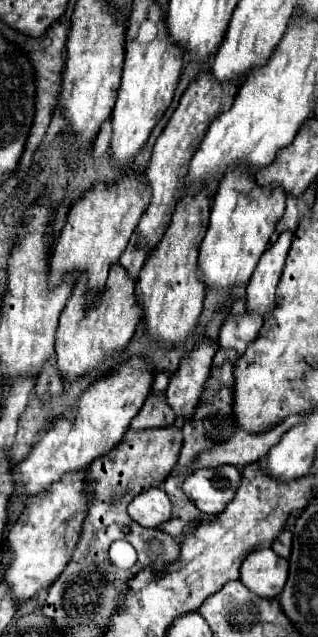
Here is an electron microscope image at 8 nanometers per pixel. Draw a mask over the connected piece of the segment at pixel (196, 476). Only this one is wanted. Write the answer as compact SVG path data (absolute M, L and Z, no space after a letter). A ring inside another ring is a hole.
M221 464L215 468L195 470L183 482L187 498L205 514L221 514L225 506L235 498L241 484L241 472L237 466Z

